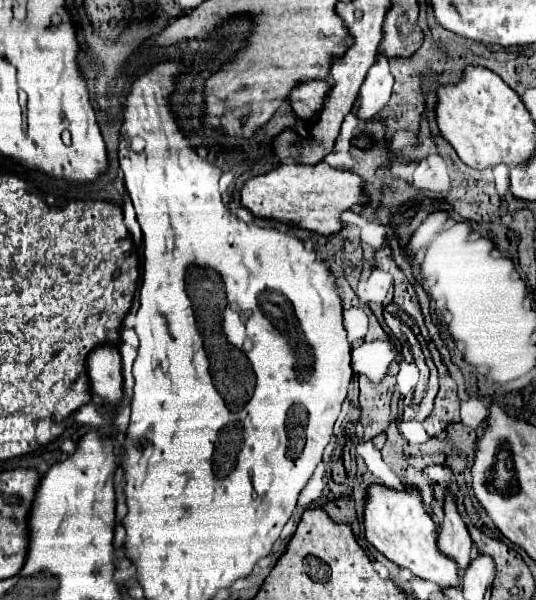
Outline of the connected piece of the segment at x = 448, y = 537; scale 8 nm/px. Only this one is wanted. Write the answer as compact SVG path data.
M446 496L444 522L442 522L440 534L438 534L438 550L458 564L458 574L460 576L466 572L466 568L472 562L472 556L470 556L472 546L474 546L472 538L468 534L466 524L462 522L458 510L456 510L454 498Z

